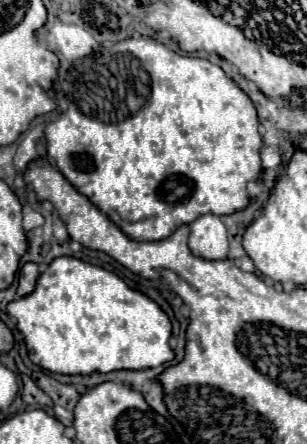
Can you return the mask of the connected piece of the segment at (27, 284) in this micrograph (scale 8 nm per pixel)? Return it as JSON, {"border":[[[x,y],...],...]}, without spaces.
{"border":[[[24,263],[24,265],[22,265],[20,277],[18,277],[18,295],[20,295],[20,297],[32,293],[38,275],[40,275],[40,269],[38,269],[36,263]]]}

